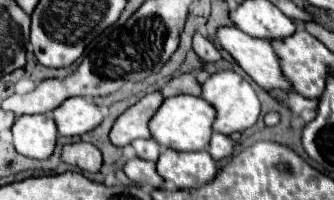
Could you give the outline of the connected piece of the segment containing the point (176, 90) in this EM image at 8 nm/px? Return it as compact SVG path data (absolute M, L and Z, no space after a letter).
M188 72L188 74L174 76L166 86L160 88L160 94L162 94L164 98L174 96L174 94L196 94L196 96L200 96L200 90L202 90L202 88L198 86L196 76L194 76L192 72Z

